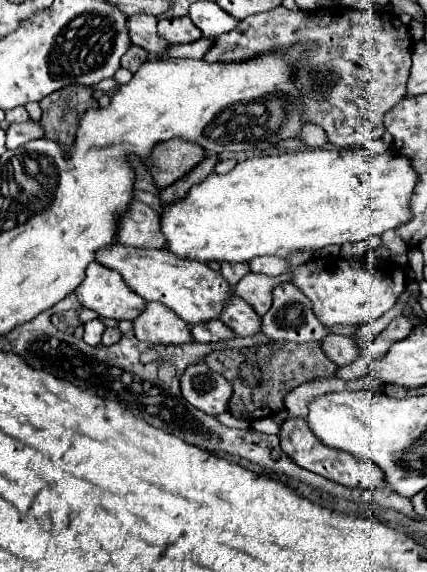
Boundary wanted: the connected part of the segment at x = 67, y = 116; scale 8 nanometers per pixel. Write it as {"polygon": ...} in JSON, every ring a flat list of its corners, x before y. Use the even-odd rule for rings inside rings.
{"polygon":[[71,86,53,92,47,100,41,100,39,106,43,110,41,124,45,128,45,138,71,146,83,112,99,106,91,94,93,88,89,86]]}

